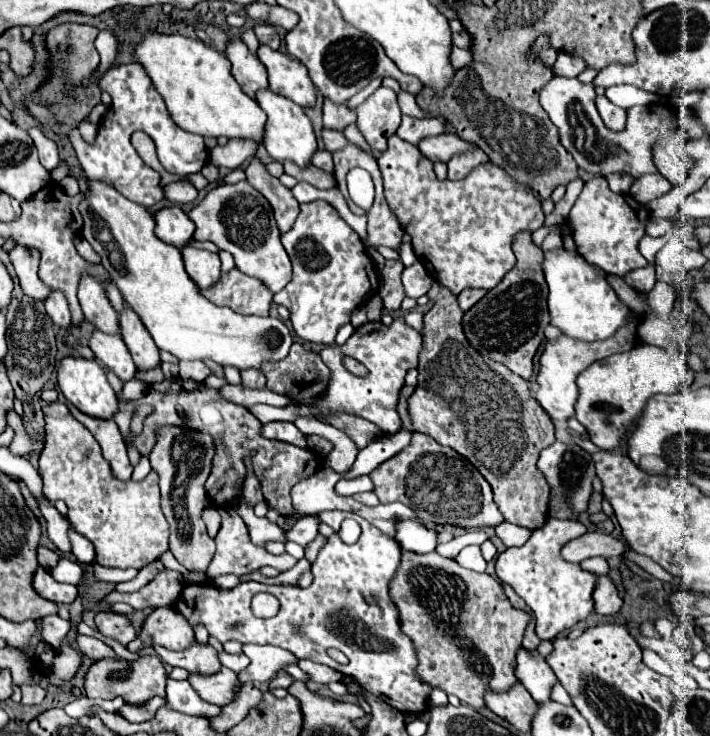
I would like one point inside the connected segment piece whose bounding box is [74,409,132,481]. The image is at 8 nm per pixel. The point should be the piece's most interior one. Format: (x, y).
(106, 432)

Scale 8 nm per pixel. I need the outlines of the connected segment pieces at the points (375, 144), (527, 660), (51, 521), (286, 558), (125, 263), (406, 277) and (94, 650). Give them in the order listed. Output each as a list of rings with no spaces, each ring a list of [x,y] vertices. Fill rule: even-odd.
[[[386,87],[376,89],[356,109],[356,115],[356,125],[368,145],[376,153],[382,153],[386,149],[386,139],[394,135],[400,125],[400,107],[396,101],[396,93]]]
[[[520,649],[516,655],[516,677],[530,691],[530,695],[538,703],[546,703],[550,699],[550,689],[558,683],[554,671],[546,665],[544,657],[536,651]]]
[[[40,503],[40,511],[48,521],[48,537],[60,551],[70,551],[70,541],[68,541],[68,521],[54,509],[54,505]]]
[[[218,507],[220,515],[222,515],[222,527],[218,531],[218,535],[214,537],[216,541],[216,555],[212,559],[212,563],[208,565],[208,577],[216,577],[216,575],[224,575],[224,573],[234,573],[234,575],[244,575],[244,573],[250,573],[258,567],[264,567],[264,565],[270,565],[278,571],[290,571],[294,565],[296,565],[296,559],[288,553],[284,555],[270,555],[268,551],[252,545],[250,541],[250,535],[248,535],[248,527],[244,525],[242,517],[236,513],[236,509],[232,507]]]
[[[88,181],[88,195],[80,203],[80,213],[84,217],[82,237],[92,245],[92,249],[100,255],[102,265],[108,269],[114,285],[120,289],[124,301],[130,309],[142,319],[144,327],[152,335],[154,343],[180,361],[206,361],[212,359],[218,365],[232,365],[240,371],[244,369],[262,369],[264,361],[282,361],[288,355],[292,345],[290,329],[284,325],[282,319],[274,317],[256,317],[256,315],[240,315],[228,307],[218,307],[206,297],[202,297],[200,287],[190,281],[190,275],[184,269],[184,261],[180,251],[174,245],[160,241],[154,233],[154,217],[146,211],[146,207],[128,201],[122,197],[114,187],[102,181]],[[112,251],[120,251],[122,259],[110,259]]]
[[[416,261],[412,267],[406,267],[402,273],[402,283],[404,283],[404,291],[408,297],[418,299],[422,295],[428,293],[430,285],[432,285],[432,277],[426,273],[424,265],[420,261]]]
[[[78,633],[76,635],[76,645],[78,645],[78,651],[82,655],[86,655],[88,659],[92,659],[92,661],[98,661],[98,659],[118,659],[118,655],[112,651],[112,647],[108,647],[104,641],[100,641],[96,637],[88,637],[88,635]]]

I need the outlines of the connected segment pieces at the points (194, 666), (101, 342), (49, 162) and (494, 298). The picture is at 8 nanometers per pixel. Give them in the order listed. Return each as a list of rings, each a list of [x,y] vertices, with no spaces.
[[[196,641],[186,651],[168,651],[164,647],[154,647],[160,659],[168,665],[180,665],[188,673],[198,675],[214,675],[218,673],[222,665],[218,661],[218,653],[210,645],[198,645]]]
[[[94,331],[94,335],[88,341],[94,355],[112,369],[122,381],[130,381],[136,377],[136,365],[130,357],[130,351],[126,349],[126,343],[118,335],[106,335],[102,331]]]
[[[40,125],[30,127],[30,129],[28,129],[28,133],[30,133],[30,137],[32,137],[32,141],[34,141],[36,149],[38,149],[40,163],[42,163],[48,171],[52,171],[52,169],[58,165],[58,161],[60,161],[56,143],[44,135],[44,131],[42,131],[42,127],[40,127]]]
[[[518,233],[514,239],[514,255],[518,263],[504,279],[490,289],[472,309],[468,309],[462,317],[462,329],[466,333],[468,343],[482,355],[504,363],[516,375],[526,381],[534,373],[534,355],[544,341],[544,329],[550,323],[548,313],[548,285],[542,273],[544,253],[530,239],[530,233]]]

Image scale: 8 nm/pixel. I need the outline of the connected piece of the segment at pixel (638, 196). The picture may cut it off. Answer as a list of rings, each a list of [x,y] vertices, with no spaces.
[[[642,175],[630,189],[630,195],[636,201],[640,201],[642,205],[646,205],[648,201],[652,201],[668,191],[670,191],[670,181],[666,181],[662,175]]]

